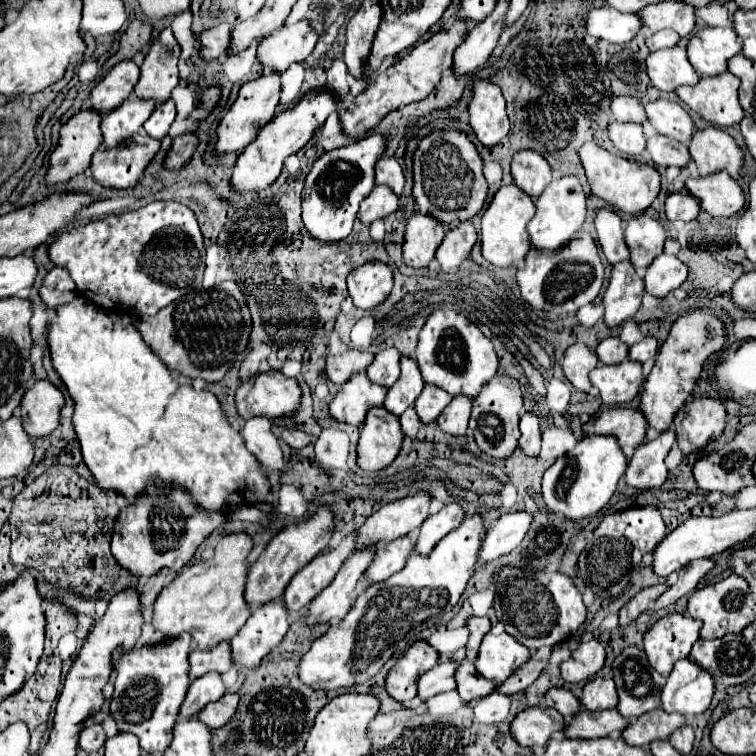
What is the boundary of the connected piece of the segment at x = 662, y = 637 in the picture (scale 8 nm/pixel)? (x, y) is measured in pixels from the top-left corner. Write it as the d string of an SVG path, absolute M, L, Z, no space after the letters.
M665 614L645 634L645 654L649 664L663 676L669 676L675 660L687 658L695 640L699 640L701 624L687 614Z

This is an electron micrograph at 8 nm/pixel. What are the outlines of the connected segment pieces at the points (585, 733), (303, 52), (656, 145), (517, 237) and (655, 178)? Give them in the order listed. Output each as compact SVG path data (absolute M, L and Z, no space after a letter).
M581 710L573 716L573 720L565 726L567 738L605 738L611 734L619 734L629 726L629 720L619 716L617 710Z
M307 20L285 26L279 32L263 38L257 48L257 60L271 72L285 72L293 62L303 62L317 44L317 32Z
M655 136L651 140L647 140L647 152L651 154L653 162L657 166L677 166L677 168L685 168L689 164L689 150L685 144L679 144L667 136Z
M515 184L499 188L481 220L483 258L491 262L493 266L501 266L501 268L513 266L515 262L523 260L531 248L529 234L527 234L527 222L533 218L533 214L535 214L535 204L523 190L515 188Z
M595 142L583 144L583 148L579 150L579 156L581 156L581 164L585 168L587 182L591 186L593 196L605 200L615 210L621 210L625 214L639 214L639 212L645 212L657 198L661 176L655 168L611 154L603 150L601 146L597 146Z

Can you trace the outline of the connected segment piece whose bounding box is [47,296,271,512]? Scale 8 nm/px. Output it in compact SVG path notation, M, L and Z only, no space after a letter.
M75 296L75 300L67 302L67 304L61 304L59 308L55 308L55 318L47 324L49 328L49 334L47 334L47 340L49 340L49 354L51 354L51 364L55 368L55 372L61 376L65 388L69 390L69 396L73 400L73 428L75 428L75 434L77 434L77 440L79 440L79 446L81 446L81 454L83 454L83 462L85 466L91 470L97 486L105 492L105 490L111 490L111 492L117 492L121 494L123 498L129 500L129 504L135 504L143 492L147 490L149 484L161 484L161 486L171 486L171 488L183 488L187 494L191 494L191 500L193 504L197 506L203 506L205 512L219 512L223 506L241 506L241 504L255 504L255 502L267 502L269 500L269 492L271 492L271 482L265 474L265 470L261 468L259 460L247 450L245 446L245 440L241 436L239 430L231 428L231 424L227 422L227 416L221 408L221 402L217 400L215 394L203 390L203 392L197 392L193 386L189 384L183 384L165 364L163 360L143 342L139 330L133 326L131 322L131 316L129 314L107 314L105 310L97 308L95 304L91 304L89 300L83 300L83 296Z

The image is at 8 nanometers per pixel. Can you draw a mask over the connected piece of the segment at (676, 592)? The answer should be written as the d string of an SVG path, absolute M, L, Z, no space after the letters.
M709 558L709 560L695 560L695 562L687 564L685 568L681 568L677 582L675 582L669 590L665 590L665 592L659 596L659 600L655 602L655 610L667 608L667 606L675 604L679 598L683 598L685 594L693 592L693 590L697 588L699 580L701 580L709 570L713 570L713 568L715 568L715 560L713 560L713 558Z

